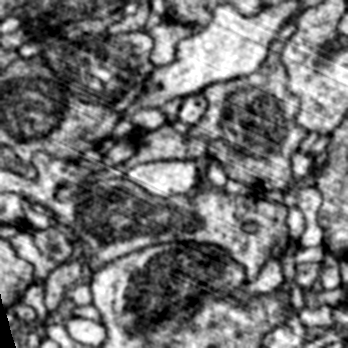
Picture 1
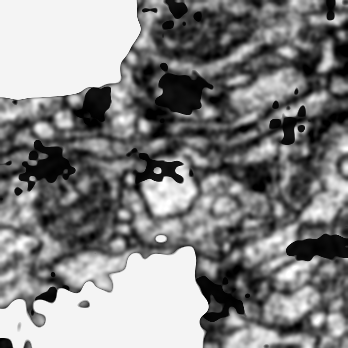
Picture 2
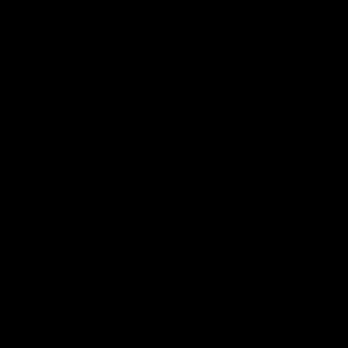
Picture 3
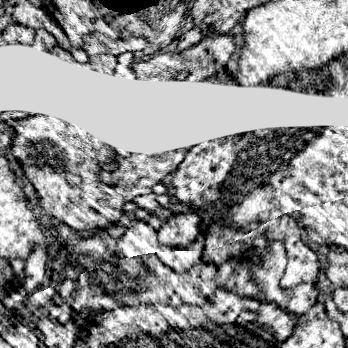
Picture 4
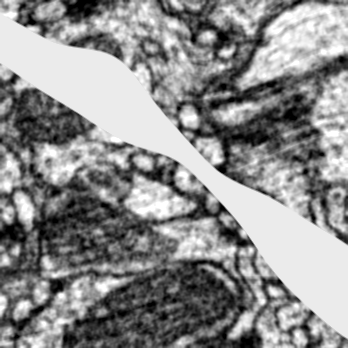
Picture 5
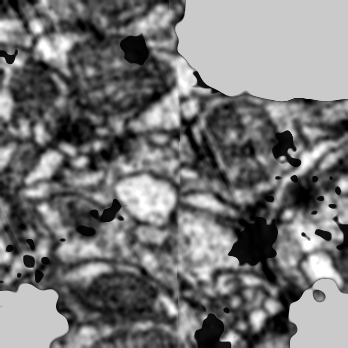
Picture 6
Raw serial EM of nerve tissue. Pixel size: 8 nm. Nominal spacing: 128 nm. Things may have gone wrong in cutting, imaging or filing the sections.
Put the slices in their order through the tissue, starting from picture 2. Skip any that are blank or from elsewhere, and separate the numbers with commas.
2, 6, 1, 5, 4

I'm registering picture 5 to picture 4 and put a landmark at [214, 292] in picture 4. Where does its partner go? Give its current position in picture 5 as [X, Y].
[189, 241]

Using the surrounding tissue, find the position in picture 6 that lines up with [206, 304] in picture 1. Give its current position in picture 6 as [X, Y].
[143, 332]

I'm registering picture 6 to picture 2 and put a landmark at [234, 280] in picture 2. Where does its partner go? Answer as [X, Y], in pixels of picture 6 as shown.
[76, 112]

